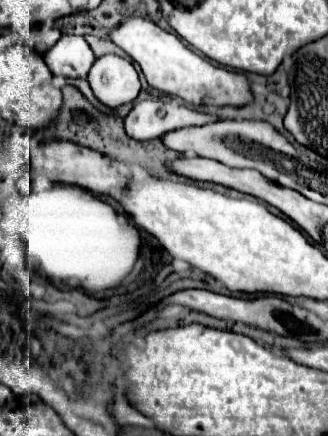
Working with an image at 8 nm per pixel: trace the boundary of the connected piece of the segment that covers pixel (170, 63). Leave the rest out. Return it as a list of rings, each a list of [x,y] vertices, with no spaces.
[[[126,17],[120,25],[112,27],[108,33],[110,41],[124,49],[138,65],[150,87],[182,97],[192,105],[234,105],[242,107],[252,101],[248,81],[242,73],[230,71],[220,65],[212,65],[204,57],[190,51],[176,33],[168,33],[146,17]]]

